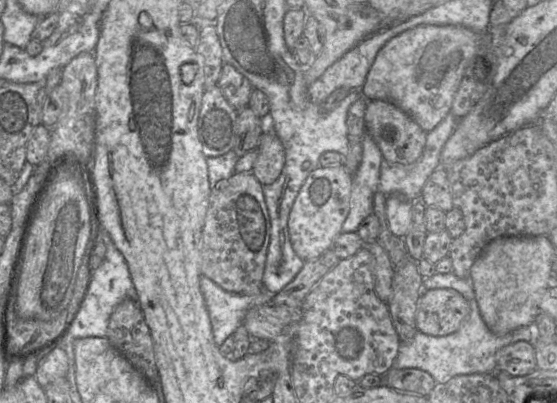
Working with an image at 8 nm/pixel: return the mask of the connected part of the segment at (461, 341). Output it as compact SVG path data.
M453 272L434 274L423 278L422 290L449 288L458 291L470 304L470 312L460 328L446 336L431 336L416 332L411 340L400 342L398 354L392 367L395 369L415 368L429 373L436 383L442 384L458 375L495 374L497 372L496 353L502 347L518 342L531 342L532 325L520 327L505 335L492 333L483 321L470 279L461 279Z

